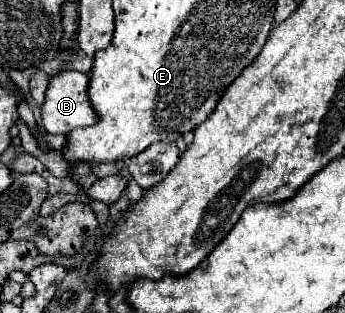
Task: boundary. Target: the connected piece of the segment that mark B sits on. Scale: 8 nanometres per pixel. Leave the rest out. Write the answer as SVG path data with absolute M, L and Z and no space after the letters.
M62 70L50 78L42 106L42 126L50 134L68 134L74 128L94 124L96 116L86 96L88 74Z

